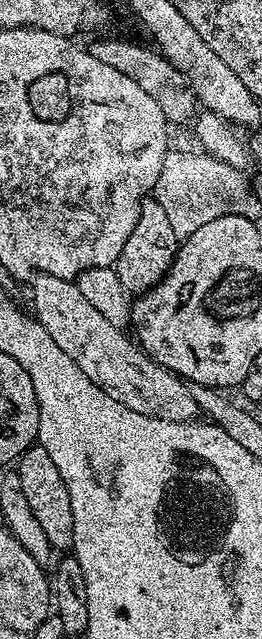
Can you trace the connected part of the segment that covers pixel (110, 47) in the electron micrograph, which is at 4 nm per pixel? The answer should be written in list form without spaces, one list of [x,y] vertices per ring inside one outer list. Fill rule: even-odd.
[[[96,40],[92,45],[87,45],[86,50],[94,58],[98,58],[98,62],[111,66],[113,70],[118,70],[121,74],[126,74],[126,78],[131,78],[141,90],[146,90],[146,94],[150,94],[150,98],[158,102],[169,124],[184,126],[197,115],[198,101],[196,93],[188,83],[188,77],[174,67],[164,57],[163,52],[155,47],[143,48],[132,40]]]

